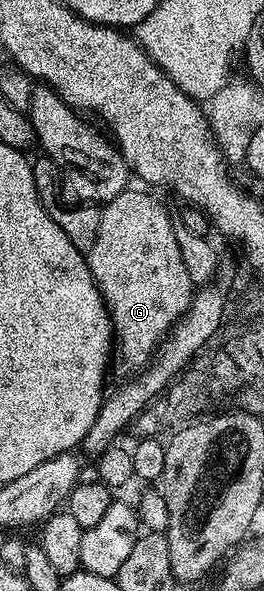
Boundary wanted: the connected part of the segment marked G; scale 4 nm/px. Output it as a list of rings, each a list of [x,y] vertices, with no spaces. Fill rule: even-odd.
[[[128,189],[122,191],[119,195],[113,196],[106,200],[107,208],[102,208],[99,216],[99,232],[95,238],[95,244],[91,246],[89,252],[89,262],[91,272],[95,278],[95,283],[99,286],[100,293],[103,294],[103,302],[107,304],[107,311],[111,314],[111,325],[113,328],[113,355],[119,359],[119,367],[127,373],[138,373],[150,363],[155,351],[158,350],[160,343],[163,342],[171,326],[176,323],[182,315],[187,312],[191,304],[191,296],[193,294],[193,284],[189,281],[189,273],[185,270],[185,261],[181,258],[181,245],[177,245],[177,237],[175,236],[176,224],[171,223],[171,215],[154,199],[151,195],[146,195],[143,191],[134,191]]]

